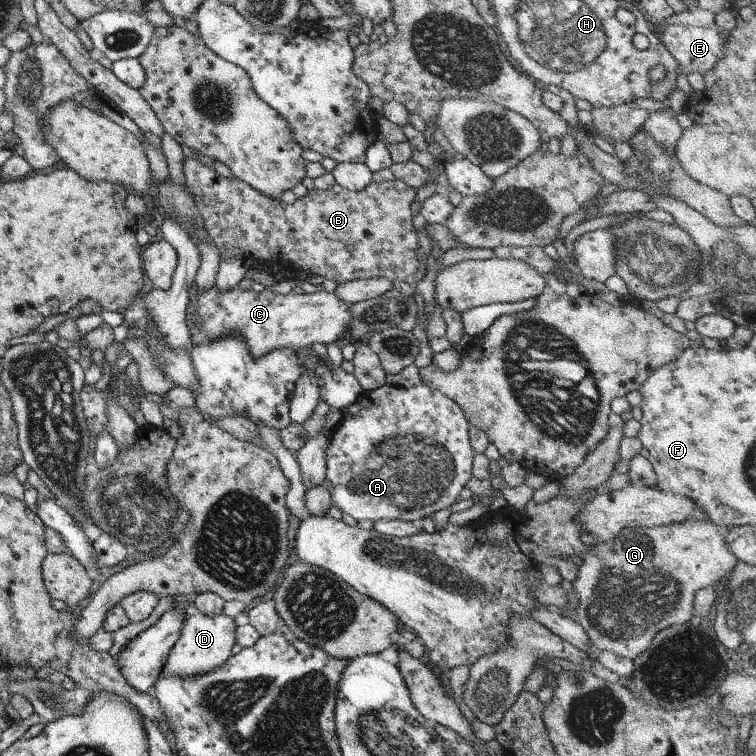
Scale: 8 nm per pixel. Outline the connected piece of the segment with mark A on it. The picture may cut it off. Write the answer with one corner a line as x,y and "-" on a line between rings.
421,383
410,388
398,387
392,385
383,385
372,390
372,396
357,396
357,400
344,408
340,421
335,426
328,439
327,448
325,448
325,479
331,484
330,502
337,507
343,514
349,514
353,520
401,520
413,521
419,518
427,518
435,514
437,510
446,509
455,502
459,496
461,488
467,484
467,480
472,476
471,468
476,462
476,456
469,444
468,425
465,414
456,402
443,396
441,392
432,390
429,386

